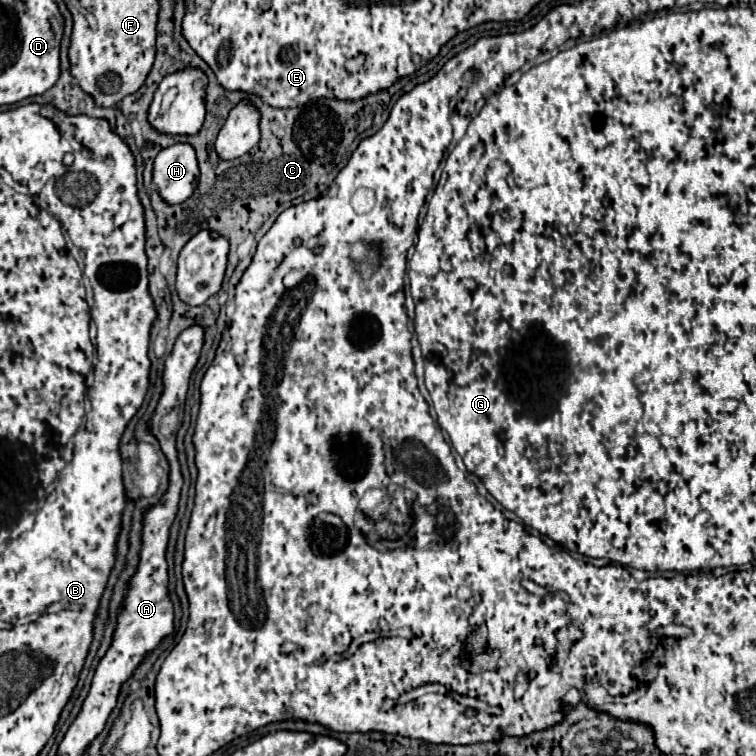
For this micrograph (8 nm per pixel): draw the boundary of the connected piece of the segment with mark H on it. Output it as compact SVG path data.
M174 143L158 153L152 181L156 183L160 197L174 205L186 201L194 193L198 175L200 167L194 147L190 143Z

